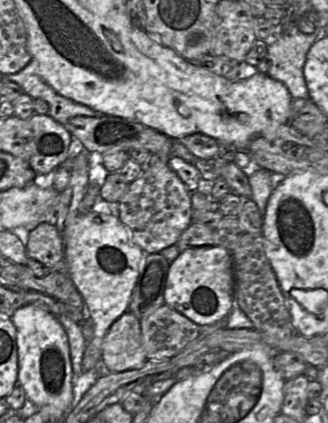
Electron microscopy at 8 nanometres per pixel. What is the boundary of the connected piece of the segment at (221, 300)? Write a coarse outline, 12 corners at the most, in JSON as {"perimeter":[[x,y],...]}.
{"perimeter":[[185,250],[165,304],[199,326],[233,307],[231,253]]}

